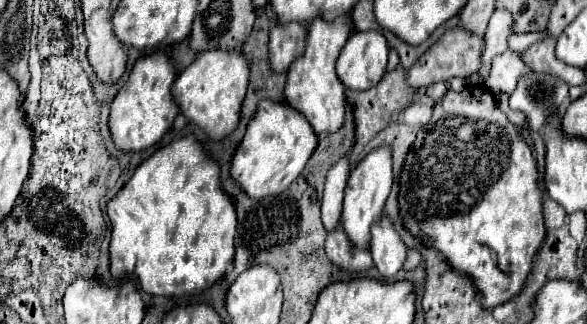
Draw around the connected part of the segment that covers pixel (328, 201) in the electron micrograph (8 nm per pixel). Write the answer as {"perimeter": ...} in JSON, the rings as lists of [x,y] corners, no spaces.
{"perimeter":[[[348,155],[342,157],[328,171],[326,185],[324,185],[324,197],[322,197],[322,223],[324,223],[324,229],[328,233],[334,231],[334,227],[340,225],[342,199],[344,199],[344,187],[346,187],[346,181],[348,181],[348,173],[350,173]]]}

